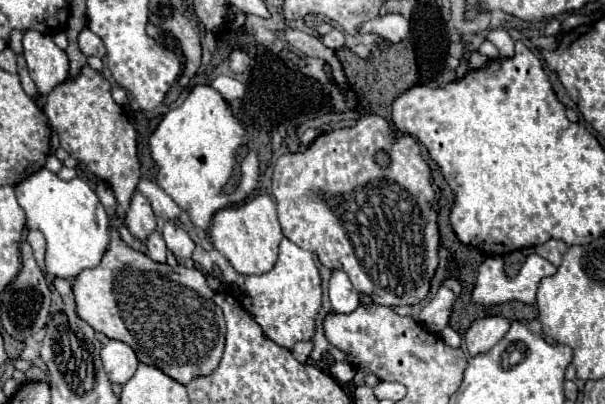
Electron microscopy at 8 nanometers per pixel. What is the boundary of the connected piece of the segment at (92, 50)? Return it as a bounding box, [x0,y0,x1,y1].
[78,28,106,58]

